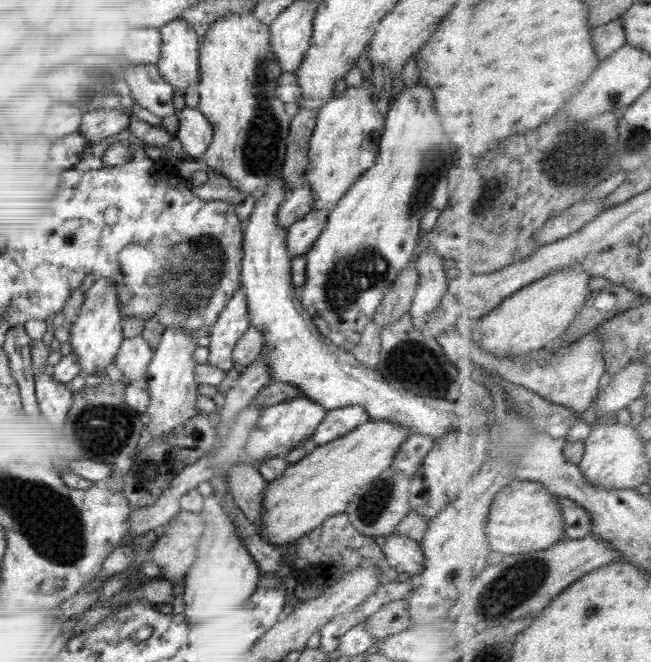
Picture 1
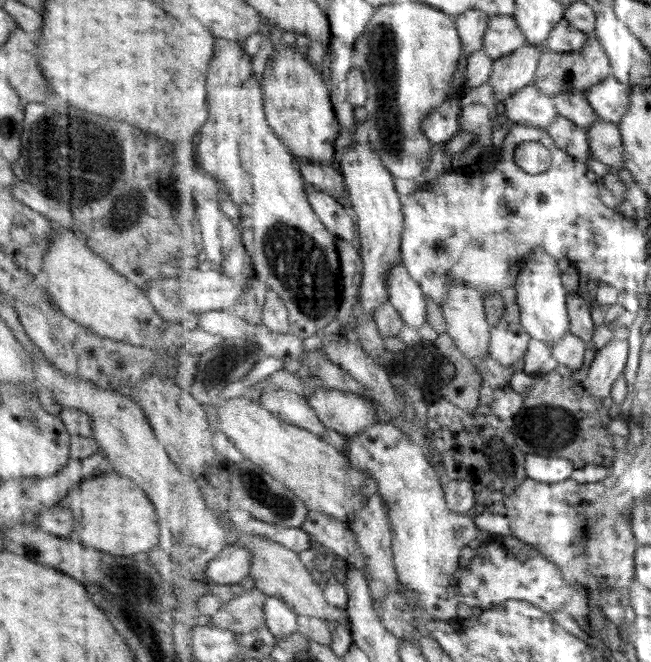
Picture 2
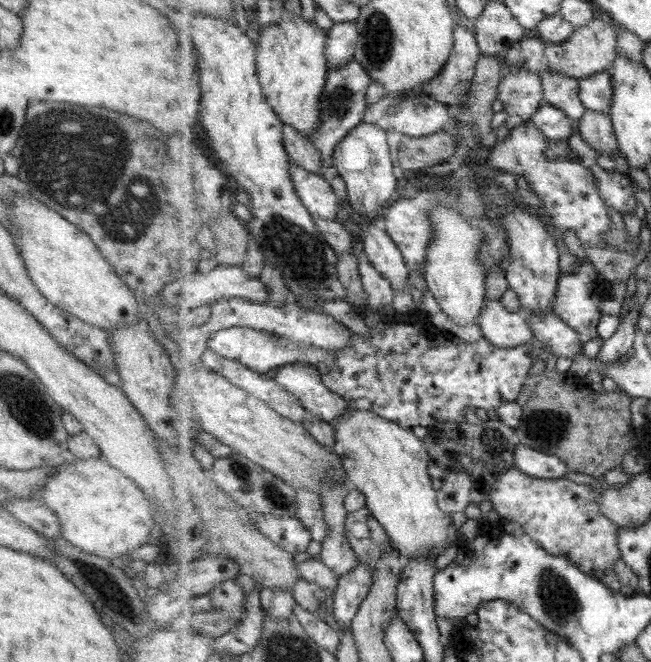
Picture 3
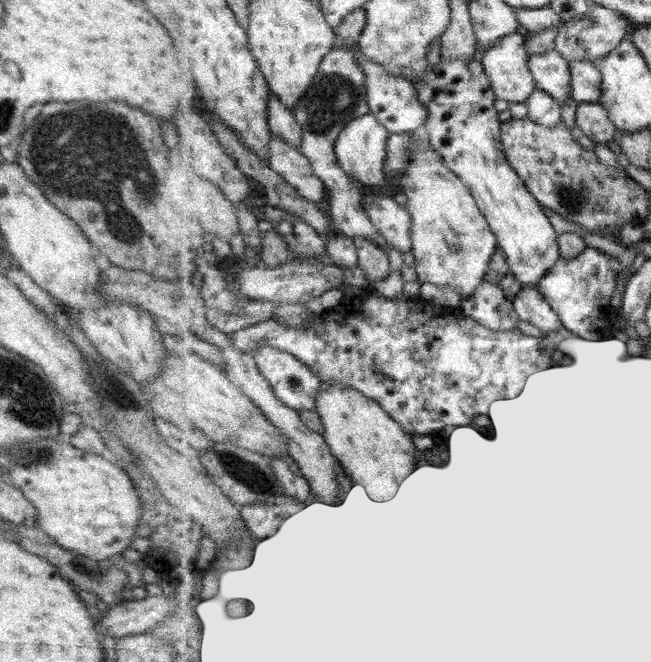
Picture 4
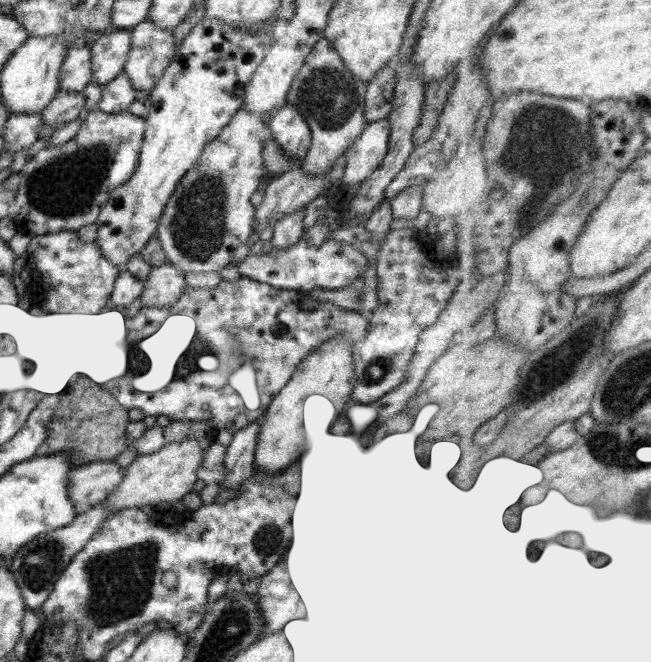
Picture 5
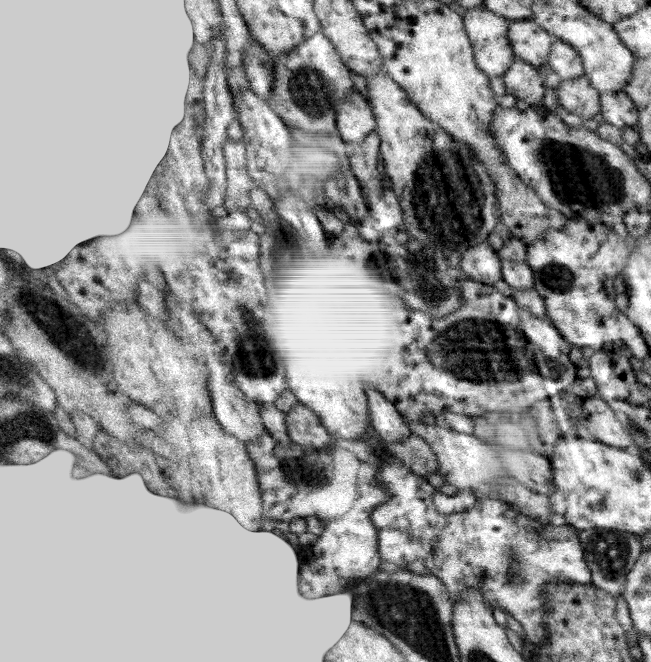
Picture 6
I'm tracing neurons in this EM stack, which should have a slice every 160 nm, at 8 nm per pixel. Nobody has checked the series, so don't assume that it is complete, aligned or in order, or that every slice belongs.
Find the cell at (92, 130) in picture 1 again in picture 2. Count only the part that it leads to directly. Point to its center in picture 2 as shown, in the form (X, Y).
(530, 107)

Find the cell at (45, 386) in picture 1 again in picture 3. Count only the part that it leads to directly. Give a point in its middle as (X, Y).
(622, 343)

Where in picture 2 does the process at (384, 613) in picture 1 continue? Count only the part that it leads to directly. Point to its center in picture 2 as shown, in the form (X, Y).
(245, 615)

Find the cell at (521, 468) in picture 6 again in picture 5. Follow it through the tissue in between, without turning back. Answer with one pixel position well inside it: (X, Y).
(90, 483)

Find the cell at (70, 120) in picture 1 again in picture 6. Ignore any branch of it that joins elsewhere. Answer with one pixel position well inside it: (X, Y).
(531, 42)

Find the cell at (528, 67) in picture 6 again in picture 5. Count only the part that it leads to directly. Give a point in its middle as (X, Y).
(115, 96)

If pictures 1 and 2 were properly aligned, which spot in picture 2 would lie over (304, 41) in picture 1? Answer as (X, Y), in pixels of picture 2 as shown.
(346, 41)

